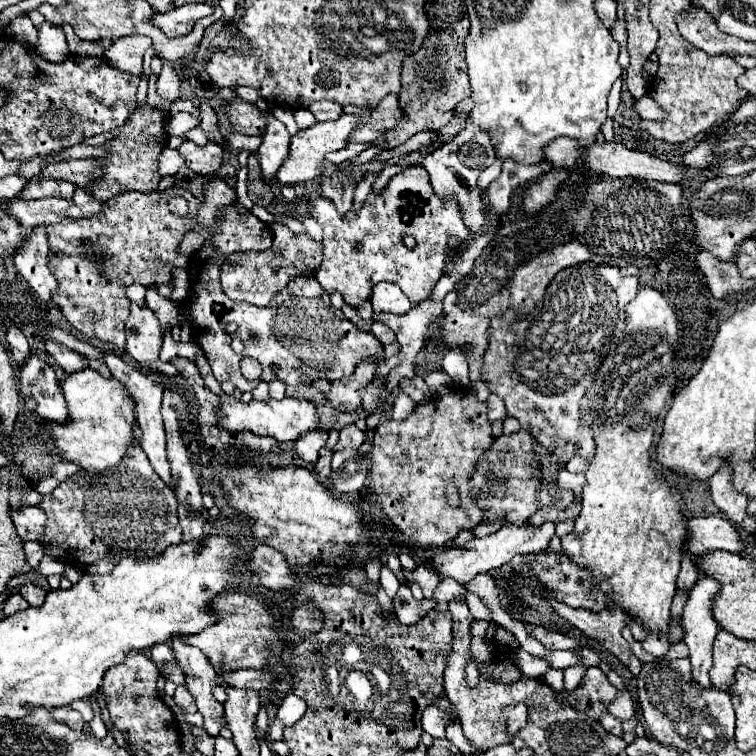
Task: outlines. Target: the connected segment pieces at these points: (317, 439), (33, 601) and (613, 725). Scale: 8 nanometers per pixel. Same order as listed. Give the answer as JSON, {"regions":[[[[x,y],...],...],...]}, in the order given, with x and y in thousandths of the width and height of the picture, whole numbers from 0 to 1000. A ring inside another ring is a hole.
{"regions":[[[[423,567],[407,570],[407,573],[397,575],[397,581],[392,581],[389,597],[394,599],[397,607],[402,607],[402,610],[407,610],[407,612],[418,612],[421,597],[431,589],[431,581],[434,581],[434,573],[423,570]]],[[[29,774],[24,782],[26,782],[26,787],[29,787],[42,803],[53,803],[53,800],[58,798],[61,784],[58,784],[53,776],[48,776],[48,774]]],[[[804,940],[799,946],[794,946],[794,959],[799,962],[802,970],[810,970],[810,972],[823,975],[823,954],[815,951],[815,948],[810,948]]]]}

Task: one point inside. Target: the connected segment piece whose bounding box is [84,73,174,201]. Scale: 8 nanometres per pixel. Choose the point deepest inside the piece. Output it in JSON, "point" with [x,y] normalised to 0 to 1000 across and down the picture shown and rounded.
{"point":[172,218]}

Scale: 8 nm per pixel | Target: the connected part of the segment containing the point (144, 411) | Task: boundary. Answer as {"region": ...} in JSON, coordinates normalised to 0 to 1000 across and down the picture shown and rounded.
{"region":[[[138,470],[138,480],[143,483],[143,488],[148,491],[148,496],[164,507],[169,512],[169,517],[175,520],[177,528],[183,528],[183,557],[188,565],[188,583],[185,591],[193,597],[204,623],[214,631],[214,636],[220,642],[225,642],[225,618],[222,618],[222,607],[220,607],[220,575],[217,575],[217,565],[214,565],[214,549],[212,549],[212,536],[214,536],[214,512],[209,507],[201,504],[198,496],[185,493],[180,485],[169,483],[167,478],[161,478],[153,470]]]}

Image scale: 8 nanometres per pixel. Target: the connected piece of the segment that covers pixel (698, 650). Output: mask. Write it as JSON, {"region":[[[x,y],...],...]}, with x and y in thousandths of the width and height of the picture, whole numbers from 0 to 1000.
{"region":[[[926,761],[921,769],[921,776],[910,784],[910,795],[905,800],[905,811],[902,811],[902,829],[905,829],[905,851],[913,858],[913,877],[915,877],[915,901],[926,909],[942,909],[937,888],[942,882],[942,851],[944,843],[950,837],[950,824],[942,816],[942,792],[950,784],[950,771],[947,766],[937,763],[937,761]]]}

